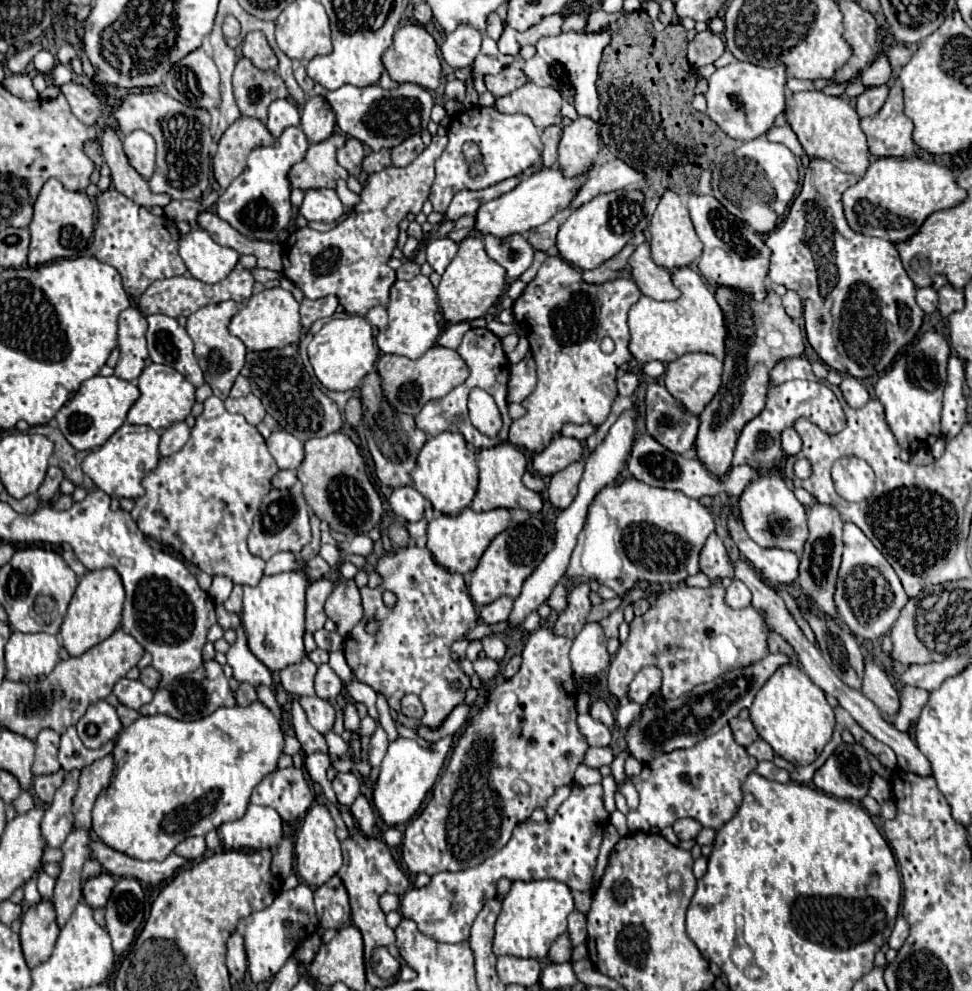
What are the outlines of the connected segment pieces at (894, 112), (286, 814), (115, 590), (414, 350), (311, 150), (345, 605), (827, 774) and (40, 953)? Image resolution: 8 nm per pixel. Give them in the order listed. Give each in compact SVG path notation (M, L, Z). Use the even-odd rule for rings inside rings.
M892 84L890 94L882 110L862 120L862 130L868 138L868 148L872 156L902 156L910 158L914 154L912 120L902 112L902 86Z
M290 766L268 774L252 792L250 802L274 808L282 820L294 822L300 818L312 804L314 794L306 782L302 770Z
M114 568L92 570L80 582L70 600L68 612L64 616L60 636L62 646L68 650L70 656L80 656L92 646L106 640L122 622L122 604L124 604L124 586Z
M418 274L414 280L408 280L408 282L396 280L390 290L388 326L386 326L386 330L378 332L378 336L376 336L376 344L378 344L380 352L418 360L426 350L430 350L436 344L436 340L440 336L436 312L438 312L436 292L426 276Z
M332 134L328 140L310 144L302 162L292 166L288 180L292 188L298 190L320 190L336 188L338 178L346 178L344 168L336 162L336 152L346 144L346 136Z
M344 580L334 586L330 598L324 604L326 616L338 626L338 634L346 638L356 622L362 620L360 592L354 580Z
M844 742L830 754L824 766L816 770L812 782L830 796L860 802L868 796L872 778L874 770L868 760L868 750L860 742Z
M42 900L23 913L20 940L24 958L30 968L36 966L36 962L44 962L50 958L58 932L60 928L56 922L56 908L52 900Z

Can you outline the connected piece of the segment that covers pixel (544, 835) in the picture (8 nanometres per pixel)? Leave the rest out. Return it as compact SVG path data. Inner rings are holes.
M572 786L572 794L560 804L552 822L532 824L530 820L516 826L510 842L486 858L480 866L462 872L438 872L424 888L414 888L402 896L402 916L418 924L418 928L438 942L468 940L470 926L482 910L486 898L492 898L502 876L514 880L552 878L574 890L586 892L596 868L596 856L602 842L602 832L608 826L610 814L602 804L602 786Z

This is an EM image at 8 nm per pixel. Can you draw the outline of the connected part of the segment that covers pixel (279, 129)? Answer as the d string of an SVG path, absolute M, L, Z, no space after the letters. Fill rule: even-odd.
M276 100L272 102L270 110L268 110L268 122L266 128L270 130L270 134L274 138L280 138L280 134L290 128L290 126L298 126L300 124L300 114L298 108L290 102L290 100Z

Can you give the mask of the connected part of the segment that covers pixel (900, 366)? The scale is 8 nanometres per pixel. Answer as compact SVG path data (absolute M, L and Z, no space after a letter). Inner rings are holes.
M926 332L918 342L908 344L890 370L880 374L874 392L886 412L886 422L900 448L914 450L926 444L930 436L940 438L942 392L946 384L946 360L950 356L948 340L938 332Z

